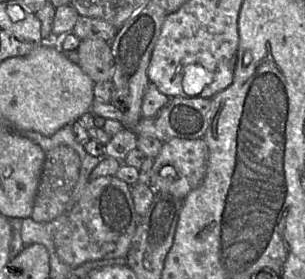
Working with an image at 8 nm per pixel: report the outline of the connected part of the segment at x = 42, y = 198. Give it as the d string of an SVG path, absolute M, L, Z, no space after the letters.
M59 145L45 153L45 162L30 218L44 223L65 212L77 183L81 161L78 153L67 145Z

